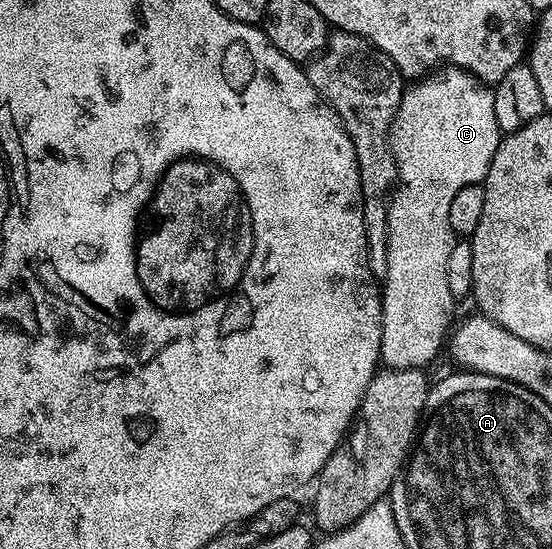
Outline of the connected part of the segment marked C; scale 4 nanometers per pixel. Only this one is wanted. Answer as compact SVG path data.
M444 66L436 70L430 77L424 77L414 85L408 86L403 93L403 100L395 114L395 120L391 123L391 138L389 149L395 155L395 164L399 170L399 181L391 196L391 205L387 209L387 278L381 287L383 296L383 328L381 329L381 353L379 358L384 368L393 369L427 369L430 363L439 355L439 350L444 350L449 339L449 332L453 327L453 320L456 318L455 306L457 300L455 294L449 289L449 253L453 253L453 245L457 241L457 236L449 225L449 207L453 202L453 197L465 186L482 184L486 179L493 153L497 153L501 132L497 125L497 113L493 113L493 101L495 92L486 83L479 82L474 75L468 71L462 71L460 67Z

